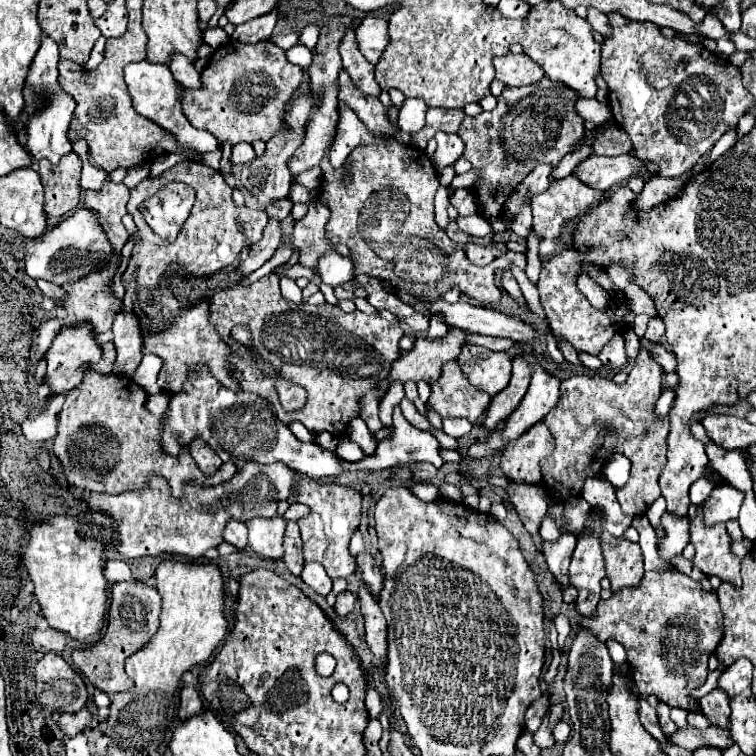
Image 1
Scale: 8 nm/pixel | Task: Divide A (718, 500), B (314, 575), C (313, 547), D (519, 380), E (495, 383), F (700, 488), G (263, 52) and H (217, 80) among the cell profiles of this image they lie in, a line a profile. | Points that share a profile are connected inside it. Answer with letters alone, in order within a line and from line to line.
A
B
C
D
E
F
G H

